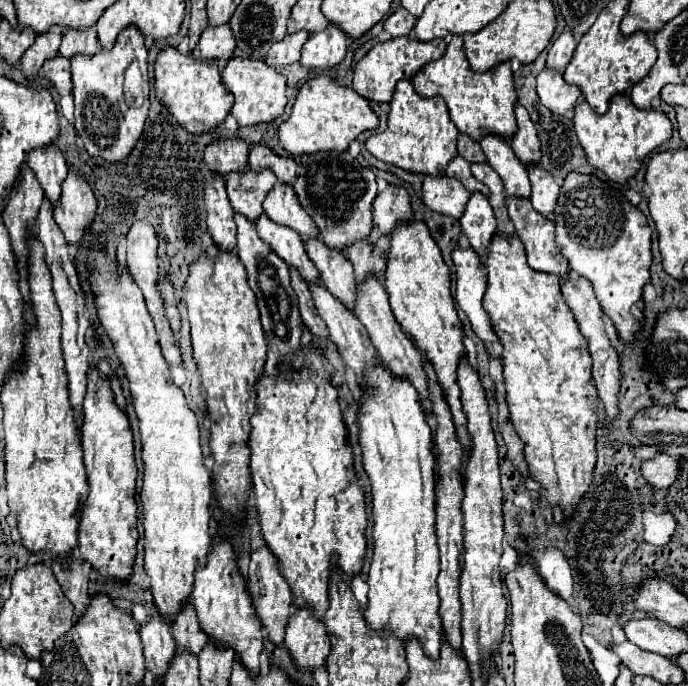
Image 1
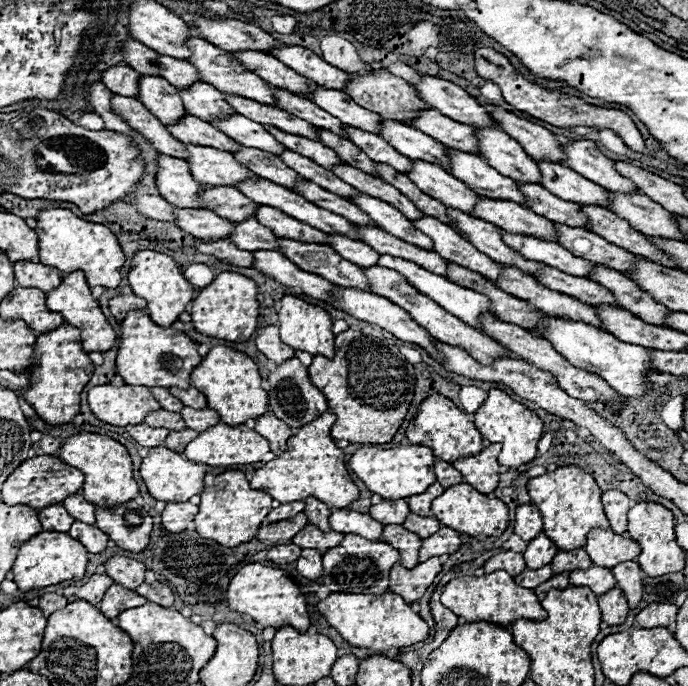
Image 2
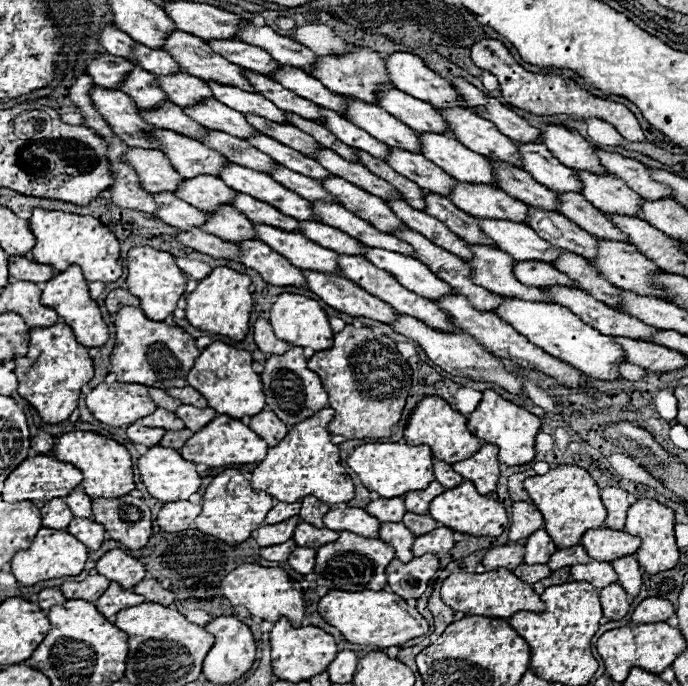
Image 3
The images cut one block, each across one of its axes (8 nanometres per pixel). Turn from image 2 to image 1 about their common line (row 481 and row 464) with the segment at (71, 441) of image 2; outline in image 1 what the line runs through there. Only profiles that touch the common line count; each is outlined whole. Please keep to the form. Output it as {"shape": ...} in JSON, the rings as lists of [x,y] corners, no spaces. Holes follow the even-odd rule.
{"shape":[[[94,364],[88,372],[88,386],[84,396],[84,464],[88,474],[88,498],[82,506],[78,524],[78,554],[90,562],[100,574],[126,580],[132,572],[138,542],[138,512],[136,512],[136,464],[134,442],[126,414],[118,408],[110,378],[102,374]]]}

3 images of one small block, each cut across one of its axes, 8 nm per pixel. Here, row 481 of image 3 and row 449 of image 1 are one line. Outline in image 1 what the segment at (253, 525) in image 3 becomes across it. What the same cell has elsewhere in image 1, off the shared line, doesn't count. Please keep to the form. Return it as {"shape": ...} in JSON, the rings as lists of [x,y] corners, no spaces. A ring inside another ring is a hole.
{"shape":[[[216,246],[218,256],[212,258],[208,252],[202,252],[200,258],[190,266],[190,276],[186,280],[186,306],[188,318],[192,326],[192,346],[194,346],[194,360],[198,364],[202,386],[208,392],[208,412],[212,420],[210,428],[210,448],[214,456],[214,482],[220,506],[234,518],[242,518],[242,508],[248,500],[250,490],[250,450],[248,450],[248,436],[250,436],[250,416],[254,414],[254,384],[264,372],[266,364],[266,340],[262,322],[258,316],[258,304],[254,300],[254,292],[246,280],[246,268],[238,260],[234,250],[224,250]]]}

